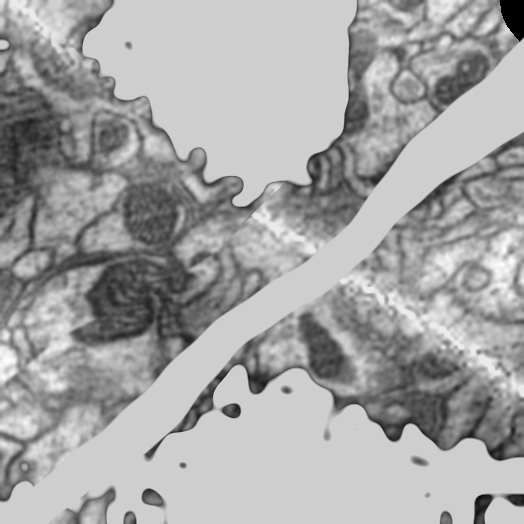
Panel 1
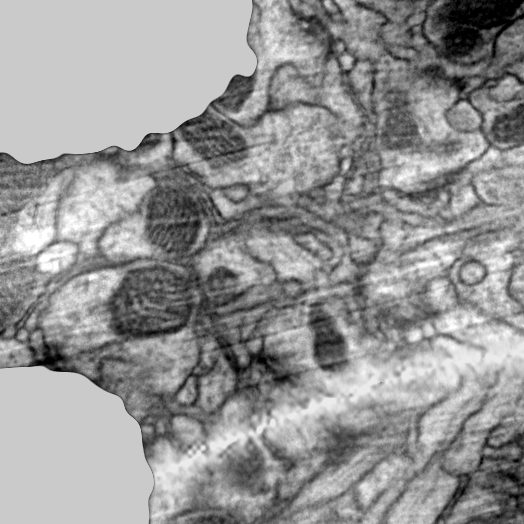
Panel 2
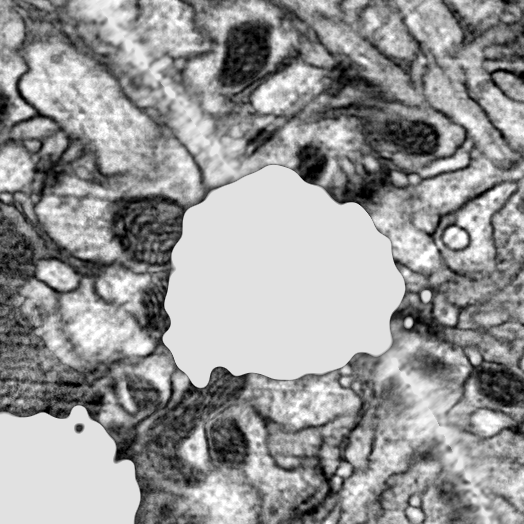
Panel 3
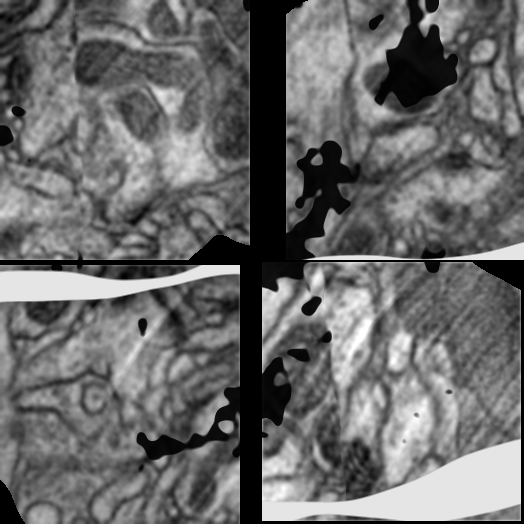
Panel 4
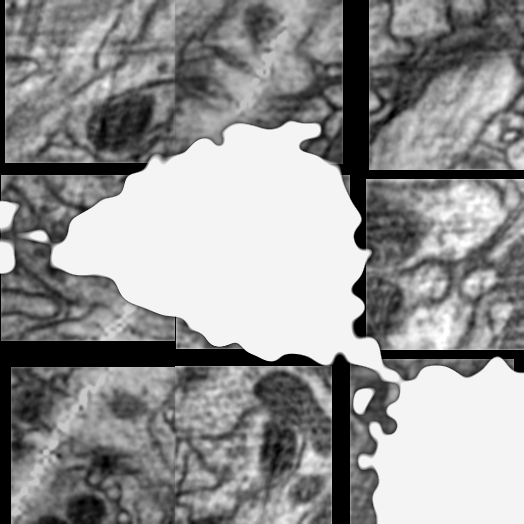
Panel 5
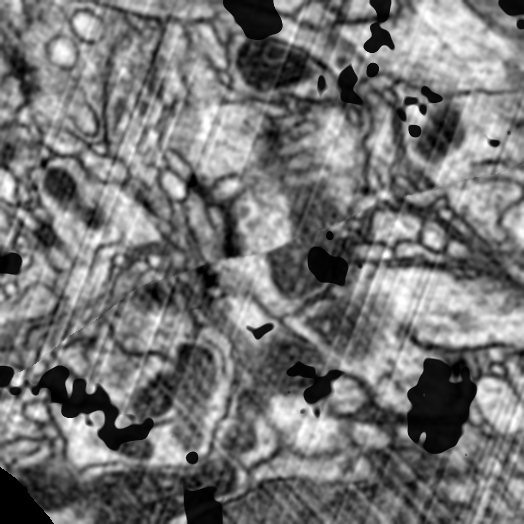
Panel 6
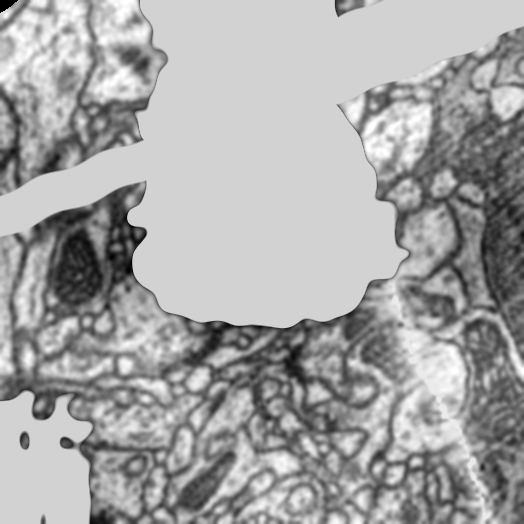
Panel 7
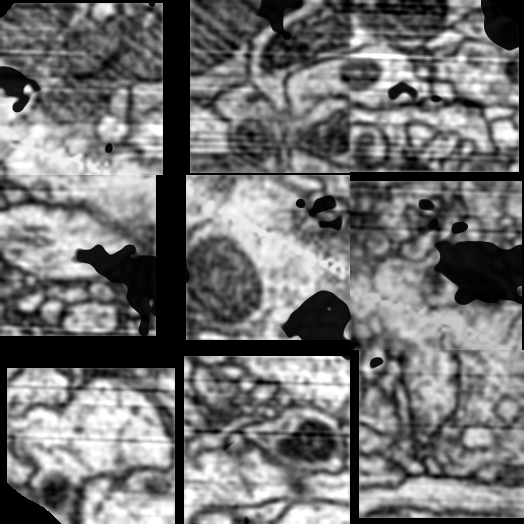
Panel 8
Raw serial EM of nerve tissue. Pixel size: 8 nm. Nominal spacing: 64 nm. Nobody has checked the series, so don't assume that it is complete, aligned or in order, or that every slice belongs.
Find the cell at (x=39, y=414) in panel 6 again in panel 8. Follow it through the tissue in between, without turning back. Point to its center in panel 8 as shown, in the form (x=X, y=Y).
(x=441, y=89)

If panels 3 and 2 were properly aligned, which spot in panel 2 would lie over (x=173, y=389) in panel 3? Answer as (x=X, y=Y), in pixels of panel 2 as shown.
(x=176, y=142)

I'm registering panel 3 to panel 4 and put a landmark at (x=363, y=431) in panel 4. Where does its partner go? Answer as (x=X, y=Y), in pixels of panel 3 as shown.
(x=131, y=290)

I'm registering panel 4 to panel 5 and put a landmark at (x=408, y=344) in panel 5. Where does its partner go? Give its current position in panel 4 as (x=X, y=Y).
(x=399, y=465)

